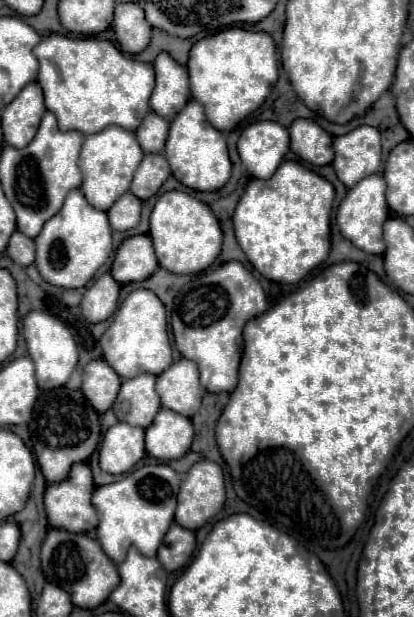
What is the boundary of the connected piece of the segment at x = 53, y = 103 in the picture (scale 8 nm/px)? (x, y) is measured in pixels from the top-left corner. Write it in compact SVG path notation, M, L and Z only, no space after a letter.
M51 33L41 39L35 47L35 57L39 59L37 83L45 93L45 107L57 115L61 131L81 131L85 135L99 133L103 127L119 125L127 131L135 131L139 123L149 113L149 97L155 87L155 71L151 63L141 63L127 59L111 41L101 39L71 39L65 35Z

